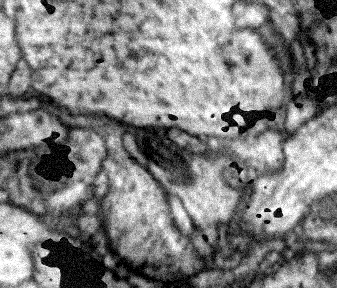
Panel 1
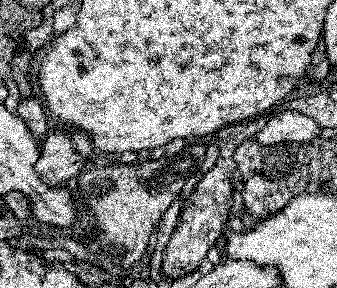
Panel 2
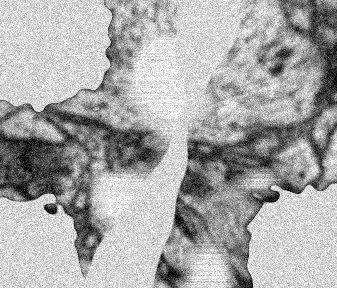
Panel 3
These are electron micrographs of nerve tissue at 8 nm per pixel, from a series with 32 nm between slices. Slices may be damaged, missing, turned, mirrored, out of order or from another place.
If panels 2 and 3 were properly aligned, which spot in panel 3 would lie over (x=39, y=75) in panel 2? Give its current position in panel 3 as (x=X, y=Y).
(x=322, y=76)

